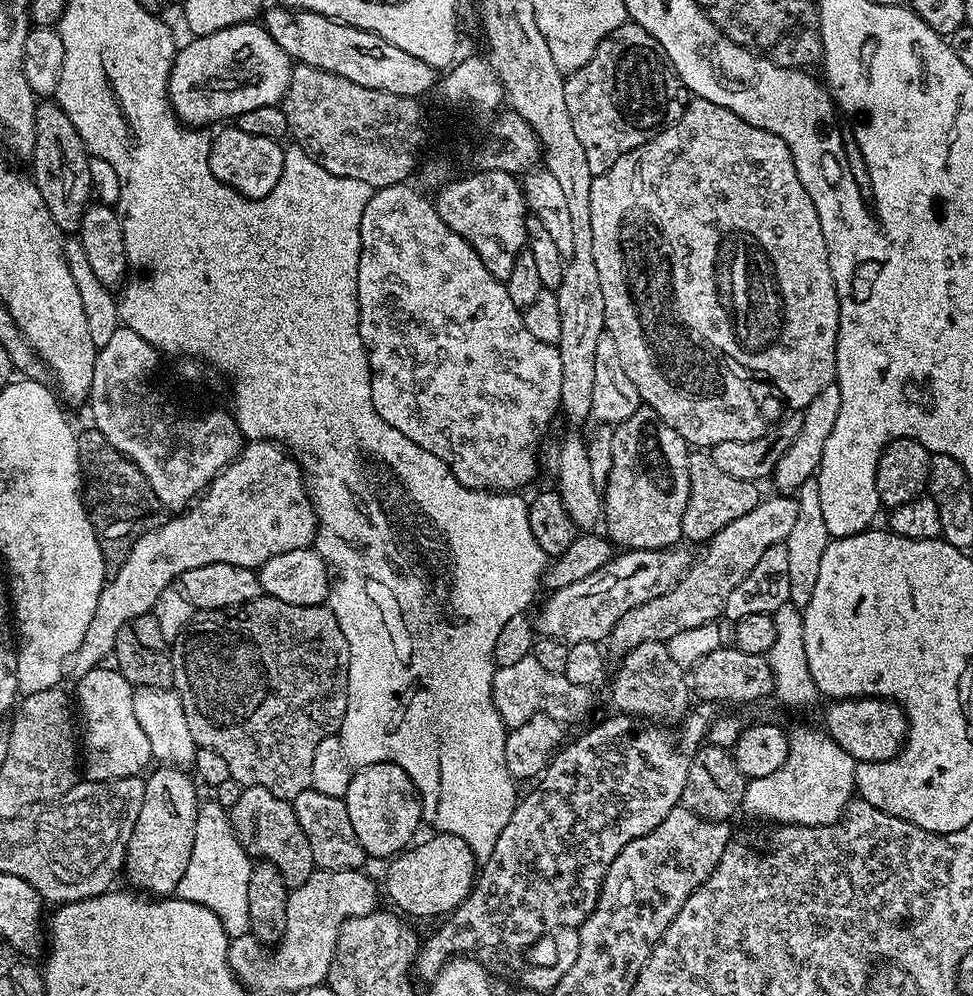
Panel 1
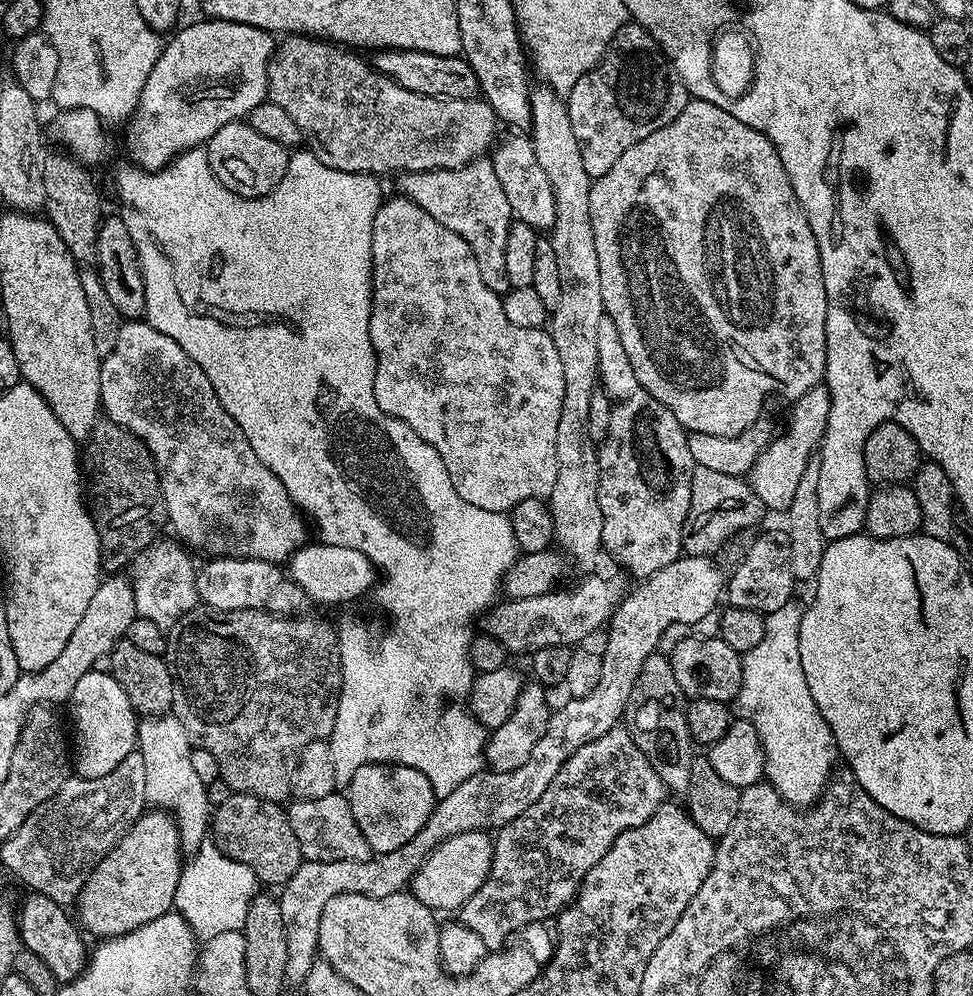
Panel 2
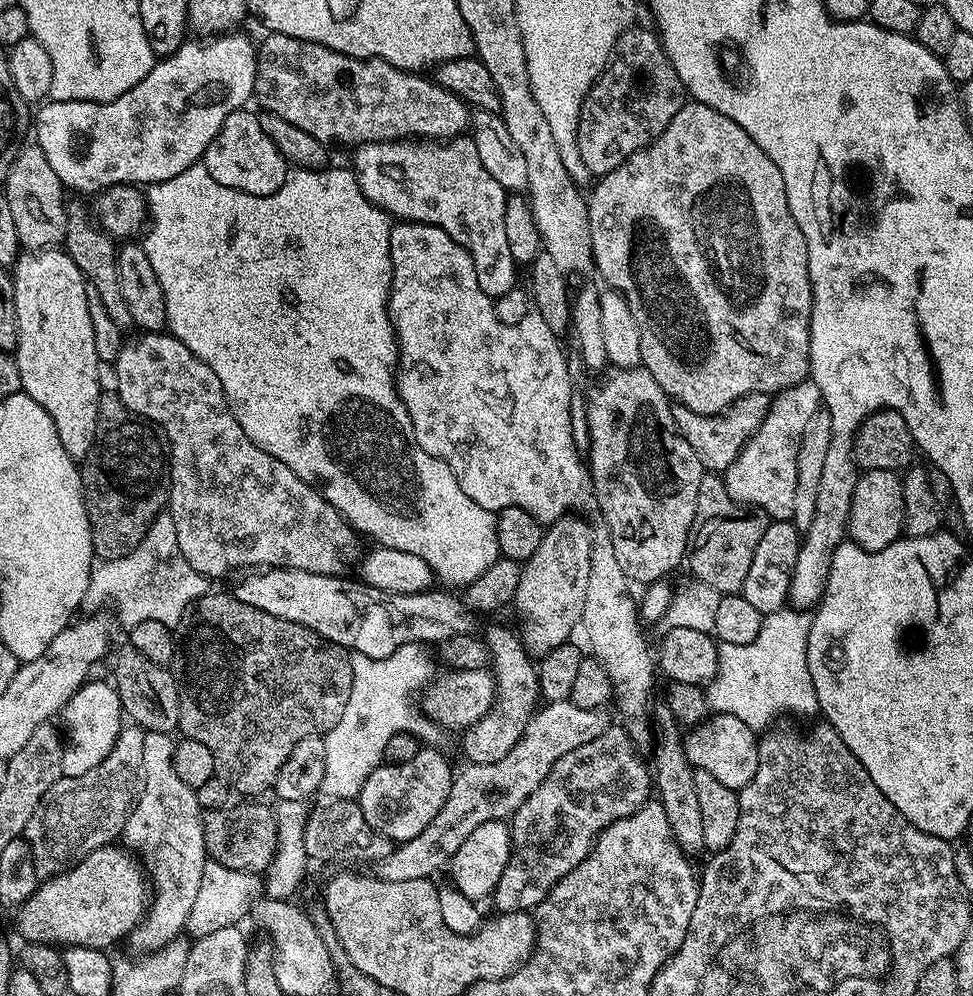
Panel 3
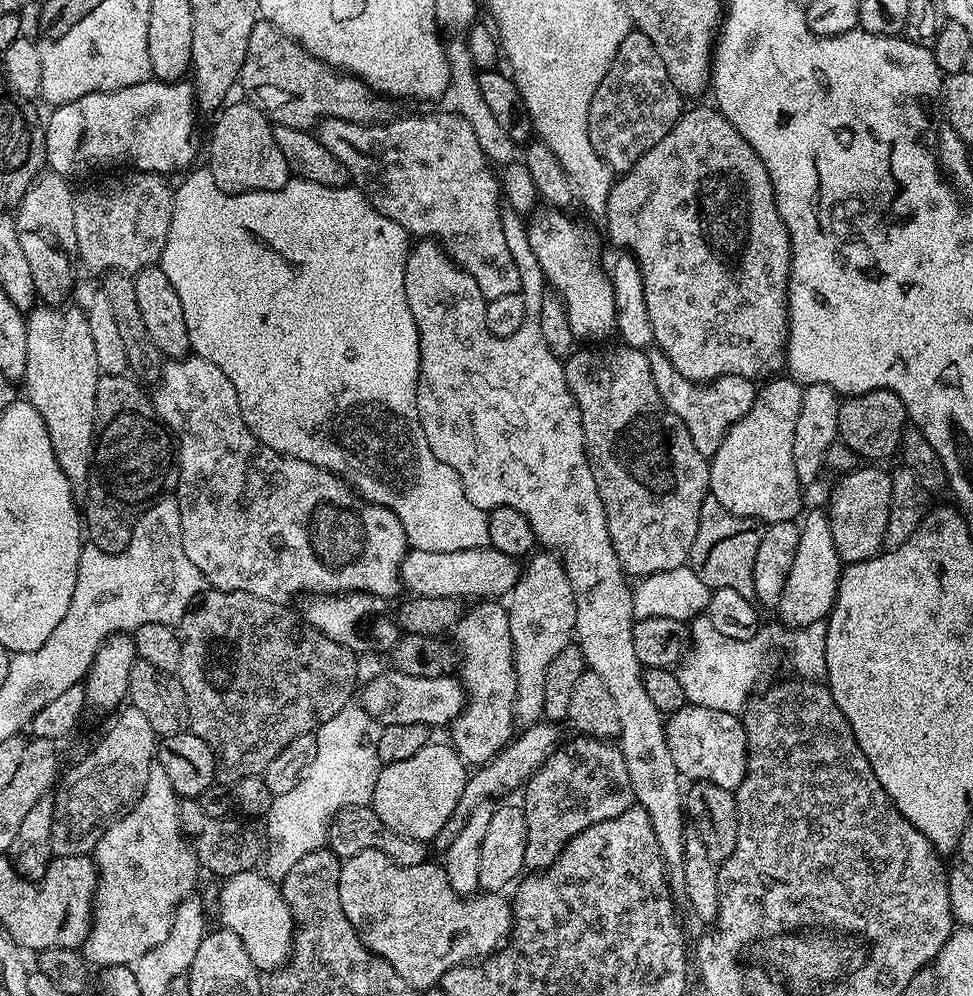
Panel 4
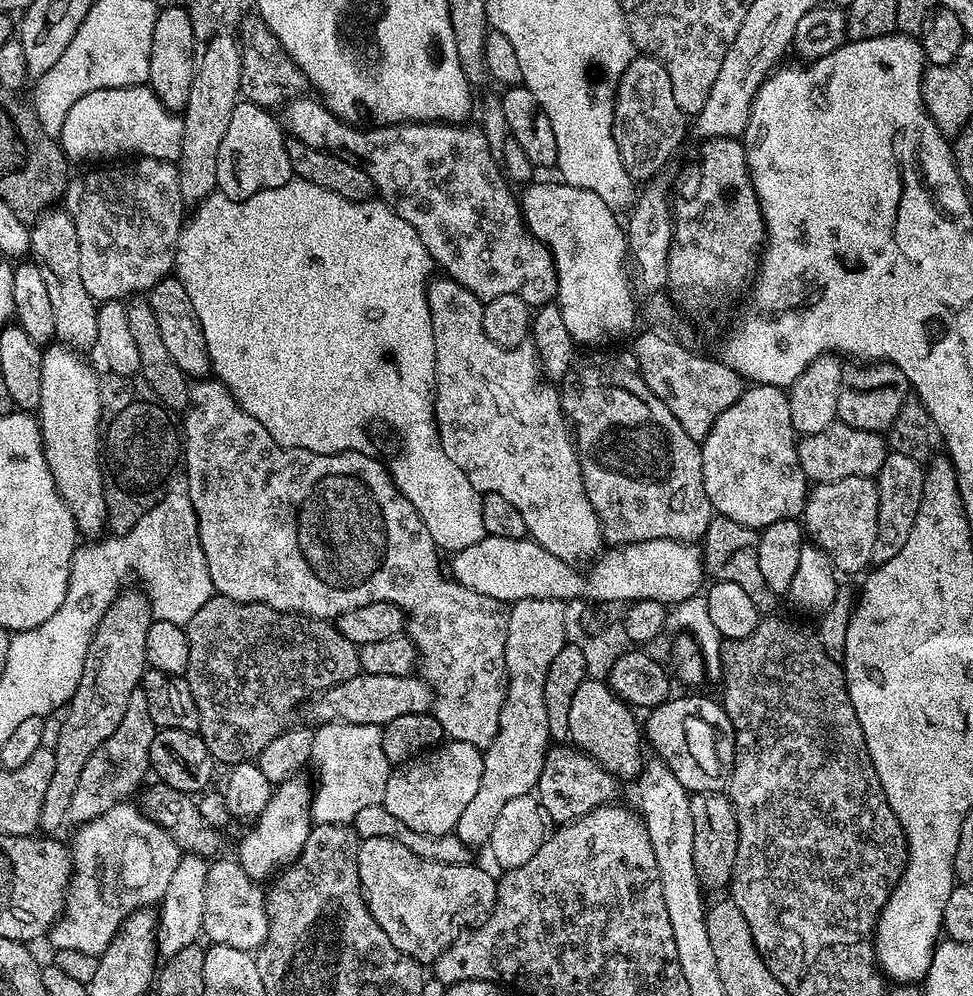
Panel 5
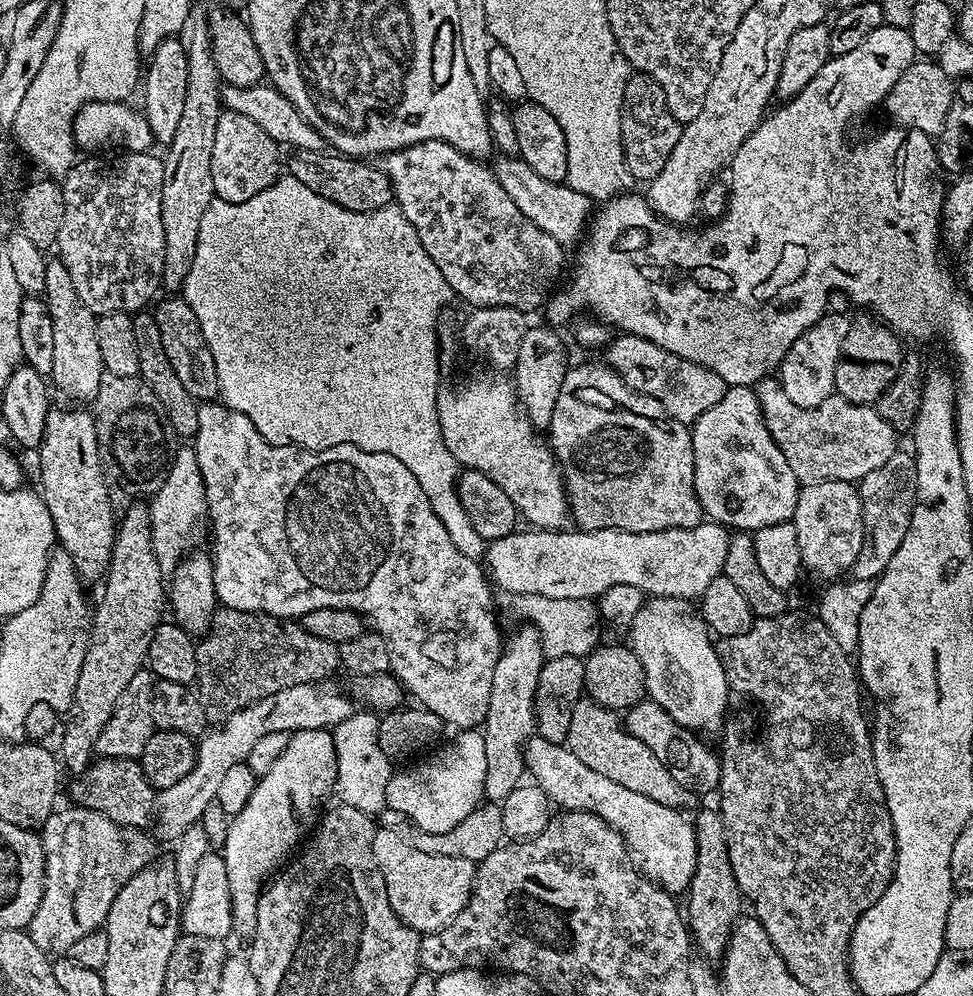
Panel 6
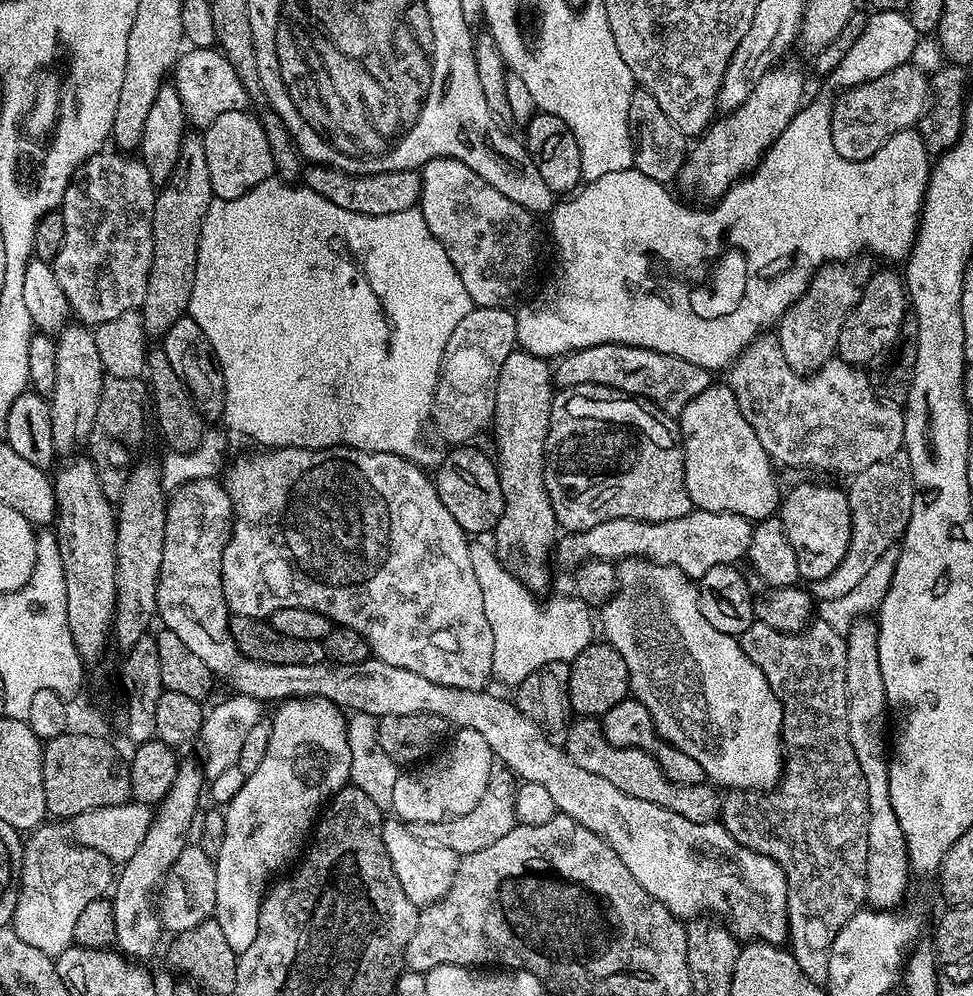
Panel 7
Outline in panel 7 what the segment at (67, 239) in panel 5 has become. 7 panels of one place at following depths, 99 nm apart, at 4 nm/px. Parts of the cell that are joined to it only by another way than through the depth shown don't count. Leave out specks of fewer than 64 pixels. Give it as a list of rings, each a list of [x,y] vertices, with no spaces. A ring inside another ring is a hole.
[[[72,322],[55,337],[58,362],[54,366],[54,390],[52,405],[52,437],[57,453],[76,452],[88,443],[88,435],[98,414],[99,398],[103,392],[106,373],[102,358],[98,358],[98,346],[94,346],[92,332],[79,323]]]

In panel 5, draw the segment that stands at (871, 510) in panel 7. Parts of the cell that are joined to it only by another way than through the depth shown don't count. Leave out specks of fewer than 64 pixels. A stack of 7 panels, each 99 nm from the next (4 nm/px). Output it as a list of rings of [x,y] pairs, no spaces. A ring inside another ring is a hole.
[[[889,451],[882,462],[880,471],[874,477],[878,490],[878,534],[874,538],[873,565],[886,563],[898,554],[898,550],[902,550],[902,546],[906,546],[906,538],[910,538],[910,529],[914,527],[914,518],[918,518],[924,474],[921,461],[906,458],[906,454]]]

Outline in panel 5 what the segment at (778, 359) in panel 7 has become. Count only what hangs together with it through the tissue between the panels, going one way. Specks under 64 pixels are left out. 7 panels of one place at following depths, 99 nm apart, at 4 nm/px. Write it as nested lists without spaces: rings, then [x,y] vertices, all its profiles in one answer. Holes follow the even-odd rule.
[[[839,422],[818,434],[803,437],[796,446],[805,476],[816,484],[829,484],[855,476],[875,477],[889,451],[885,437],[881,433],[858,430]]]

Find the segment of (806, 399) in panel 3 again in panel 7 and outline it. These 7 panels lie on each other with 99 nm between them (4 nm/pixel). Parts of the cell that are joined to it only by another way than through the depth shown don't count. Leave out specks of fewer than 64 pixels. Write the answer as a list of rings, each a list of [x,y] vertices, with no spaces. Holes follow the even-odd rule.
[[[727,383],[709,384],[702,394],[698,394],[698,398],[688,403],[678,418],[678,435],[684,445],[684,477],[693,509],[701,512],[729,512],[753,522],[777,515],[782,488],[776,485],[776,476],[772,473],[774,461],[762,442],[758,442],[758,434],[754,434],[750,422],[746,422]]]

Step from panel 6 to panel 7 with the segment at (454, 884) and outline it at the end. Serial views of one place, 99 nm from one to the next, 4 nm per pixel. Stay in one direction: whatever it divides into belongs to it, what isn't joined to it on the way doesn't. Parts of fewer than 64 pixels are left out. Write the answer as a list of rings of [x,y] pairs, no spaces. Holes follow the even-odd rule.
[[[399,818],[385,819],[382,842],[386,846],[386,854],[390,854],[394,874],[398,874],[398,882],[402,882],[402,890],[406,890],[406,898],[410,898],[410,902],[427,906],[448,893],[461,862],[461,857],[457,856],[454,850],[446,850],[446,846],[437,844],[425,844],[419,835]]]

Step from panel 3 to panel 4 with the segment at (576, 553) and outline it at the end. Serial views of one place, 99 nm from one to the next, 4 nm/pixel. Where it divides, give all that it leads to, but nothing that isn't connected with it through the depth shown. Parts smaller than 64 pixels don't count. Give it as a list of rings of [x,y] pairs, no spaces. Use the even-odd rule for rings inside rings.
[[[540,550],[528,562],[528,568],[526,564],[506,604],[514,650],[512,672],[516,676],[514,714],[520,726],[541,723],[546,702],[546,673],[550,670],[550,662],[554,662],[554,657],[562,654],[562,650],[573,643],[576,630],[574,590],[560,557],[547,550]]]

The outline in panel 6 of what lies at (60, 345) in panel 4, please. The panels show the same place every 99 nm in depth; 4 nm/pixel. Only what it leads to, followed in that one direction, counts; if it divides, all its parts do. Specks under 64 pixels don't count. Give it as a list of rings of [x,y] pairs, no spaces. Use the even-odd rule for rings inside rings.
[[[80,406],[68,407],[72,408],[53,407],[46,418],[44,441],[38,449],[39,491],[52,515],[59,547],[70,554],[76,575],[84,582],[100,582],[108,575],[118,516],[111,510],[109,481],[104,481],[104,464],[100,461],[102,447],[96,437],[95,415]]]

